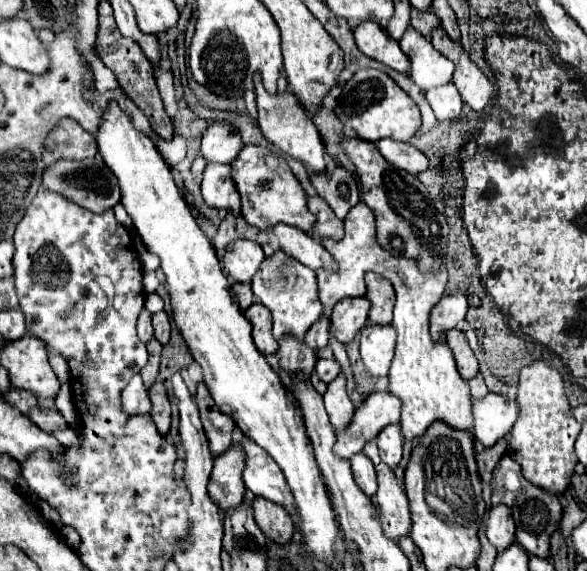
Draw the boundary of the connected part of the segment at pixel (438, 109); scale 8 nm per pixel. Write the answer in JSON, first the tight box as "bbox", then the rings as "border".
{"bbox":[426,82,462,120],"border":[[[452,82],[448,86],[438,86],[432,90],[426,90],[426,100],[430,102],[438,120],[448,120],[448,118],[460,116],[462,98]]]}

